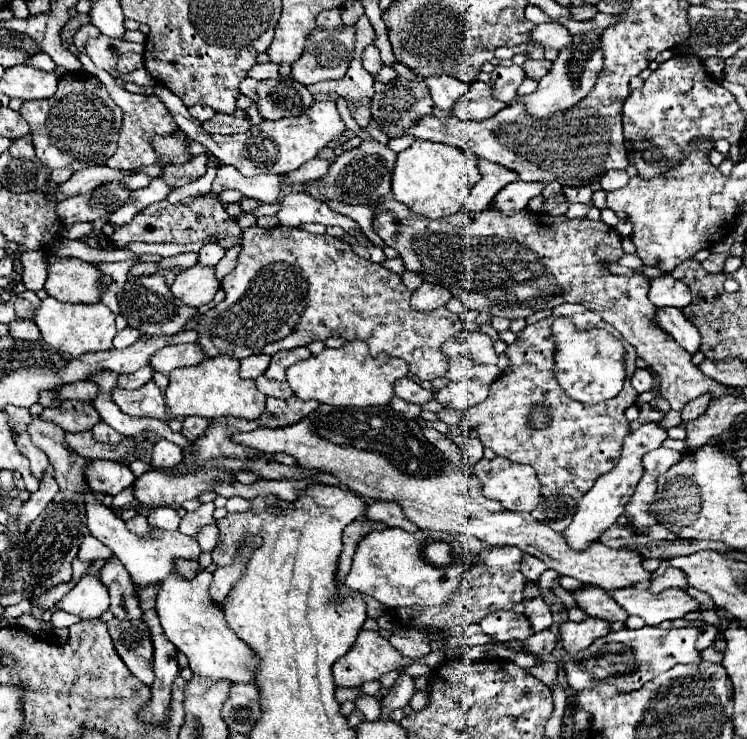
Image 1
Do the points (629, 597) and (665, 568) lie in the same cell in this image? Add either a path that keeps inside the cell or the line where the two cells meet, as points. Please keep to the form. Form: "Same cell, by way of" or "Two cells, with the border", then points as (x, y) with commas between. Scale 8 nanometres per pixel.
Two cells, with the border (649, 589), (649, 591), (653, 595), (658, 595), (664, 592), (664, 590), (667, 590), (668, 588), (686, 588)

